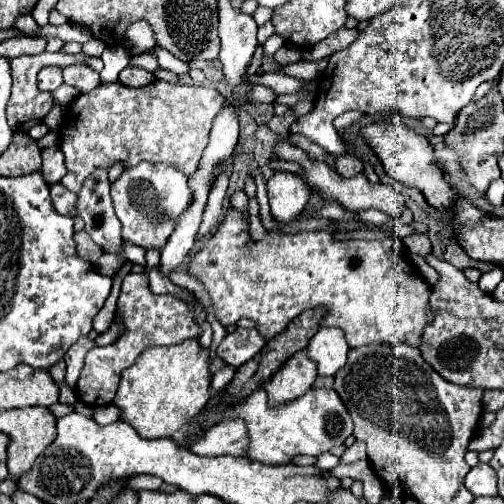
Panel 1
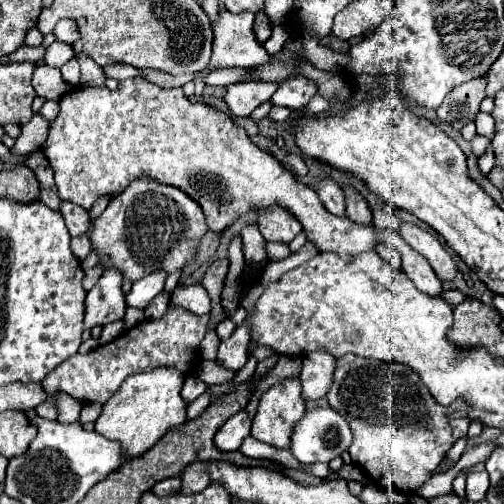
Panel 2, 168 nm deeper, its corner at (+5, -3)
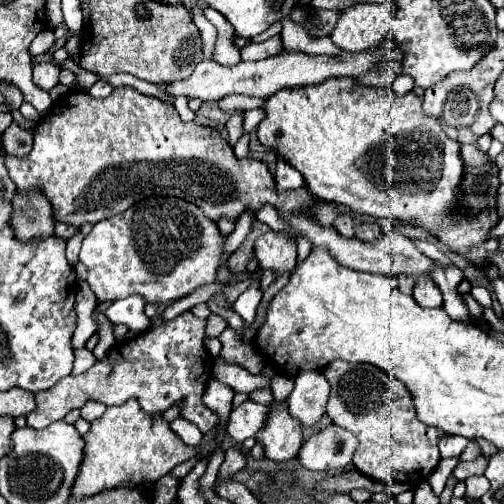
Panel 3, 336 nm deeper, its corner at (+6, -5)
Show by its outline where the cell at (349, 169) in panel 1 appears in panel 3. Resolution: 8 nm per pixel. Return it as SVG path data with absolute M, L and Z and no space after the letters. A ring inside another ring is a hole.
M361 224L361 226L357 226L355 238L361 240L361 242L373 242L379 236L381 236L381 228L377 224Z

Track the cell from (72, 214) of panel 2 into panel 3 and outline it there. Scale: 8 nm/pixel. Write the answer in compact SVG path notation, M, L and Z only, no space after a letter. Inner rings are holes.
M77 232L77 234L73 236L73 240L69 240L69 242L67 242L67 260L69 260L69 264L71 264L71 266L77 266L77 262L79 262L79 248L81 248L81 240L83 240L83 236Z

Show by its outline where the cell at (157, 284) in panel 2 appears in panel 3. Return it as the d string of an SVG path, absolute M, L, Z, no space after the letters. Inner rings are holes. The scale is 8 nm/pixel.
M129 296L125 300L117 300L117 304L111 304L105 310L107 320L117 326L117 324L125 324L131 332L139 334L145 332L149 328L149 318L143 314L143 306L141 300L137 300L137 296Z

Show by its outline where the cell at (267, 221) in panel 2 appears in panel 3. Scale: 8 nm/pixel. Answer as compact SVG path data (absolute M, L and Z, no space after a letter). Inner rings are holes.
M267 232L255 242L255 258L261 270L271 270L277 276L283 276L297 266L297 246L285 234Z

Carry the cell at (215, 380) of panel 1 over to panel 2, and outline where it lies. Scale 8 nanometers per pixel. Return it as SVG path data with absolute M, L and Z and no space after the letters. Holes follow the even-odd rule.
M204 392L204 394L198 396L194 402L190 402L190 404L188 404L188 420L196 418L208 404L210 404L210 394L208 394L208 392Z

